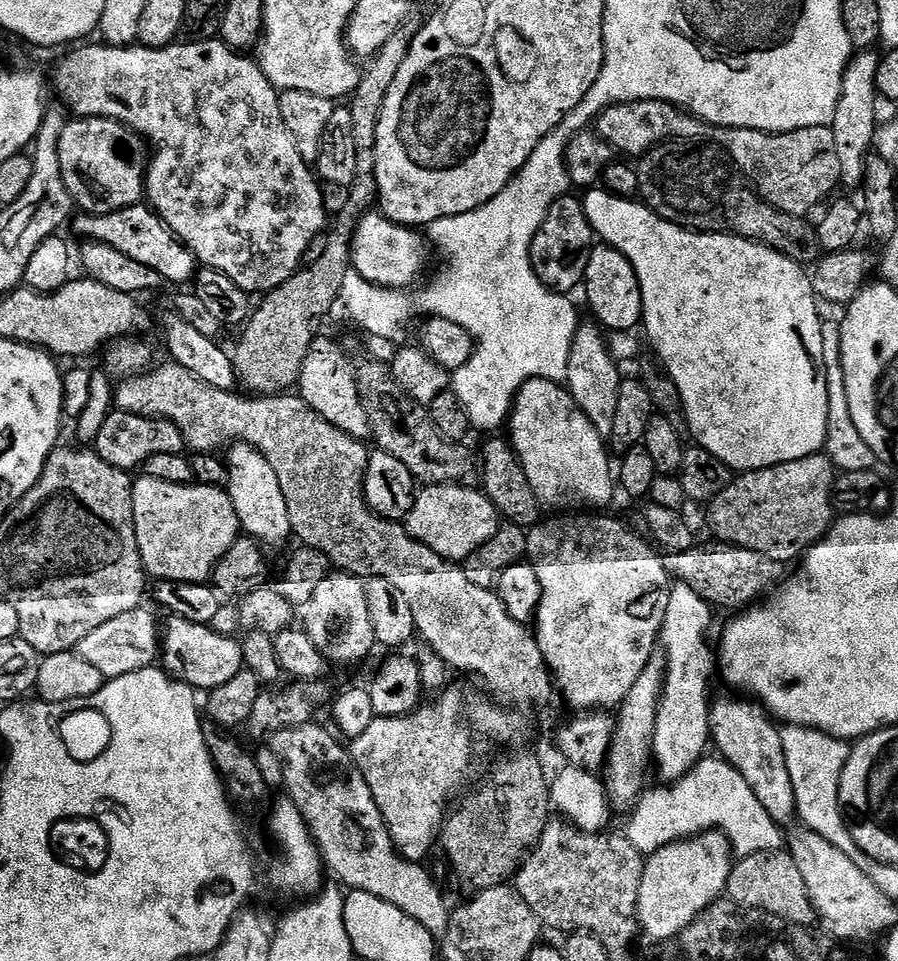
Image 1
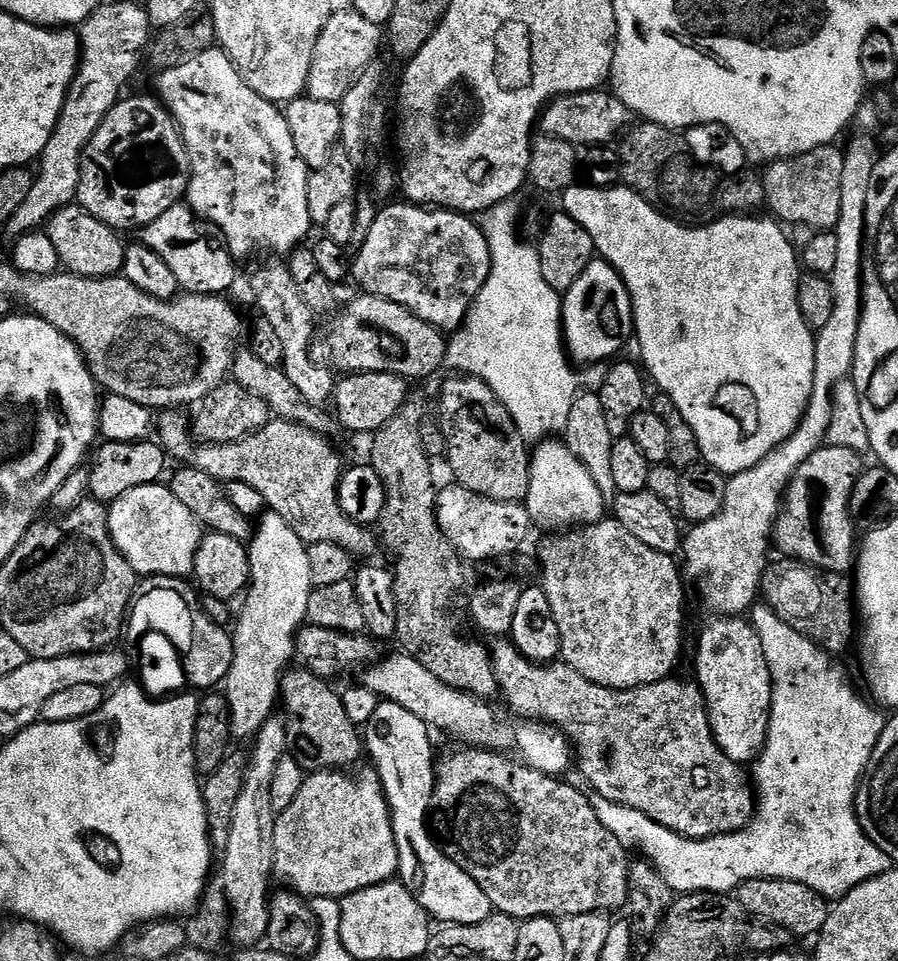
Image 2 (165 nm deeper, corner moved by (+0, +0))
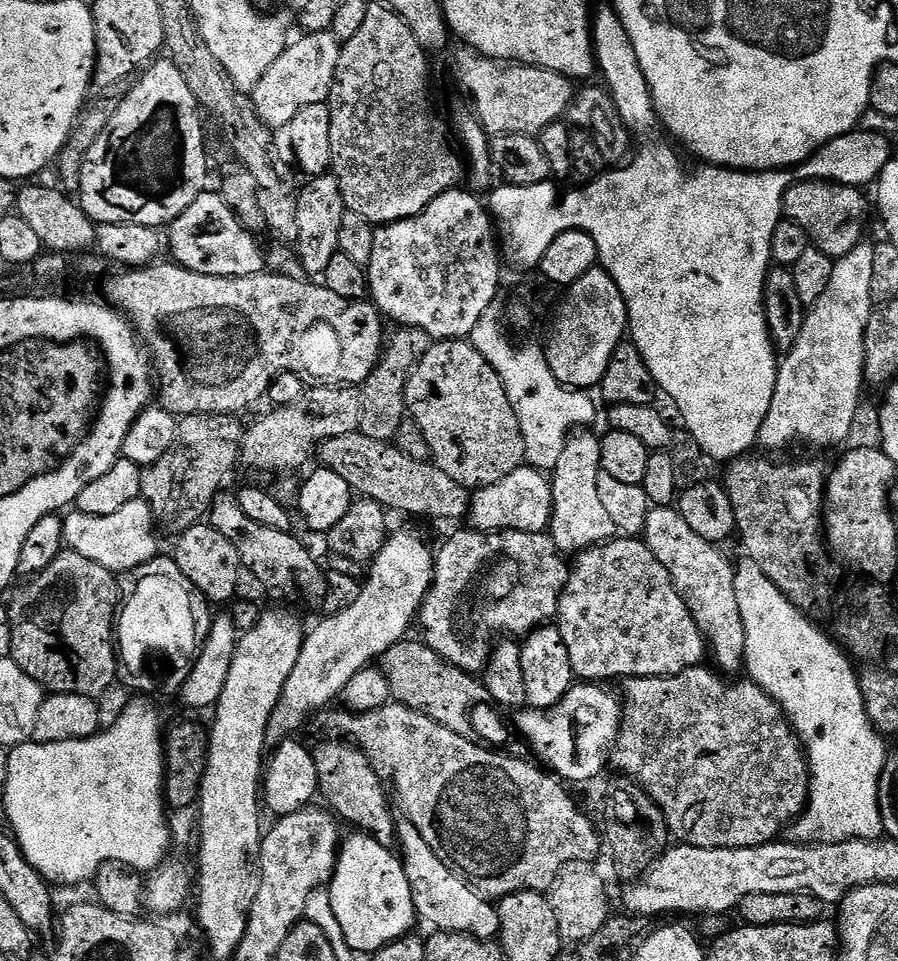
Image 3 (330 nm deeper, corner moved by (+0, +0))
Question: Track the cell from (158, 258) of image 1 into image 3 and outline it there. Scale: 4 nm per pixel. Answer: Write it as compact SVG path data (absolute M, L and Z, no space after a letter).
M206 190L202 195L199 195L174 223L168 226L167 232L167 243L169 240L173 250L176 251L175 263L181 264L183 268L194 270L195 273L207 276L243 276L256 275L265 269L264 254L259 244L251 237L253 236L251 231L242 225L240 219L229 208L222 196L215 191L212 193L212 190Z

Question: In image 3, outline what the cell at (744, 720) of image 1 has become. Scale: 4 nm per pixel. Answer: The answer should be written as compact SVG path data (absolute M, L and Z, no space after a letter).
M704 539L698 546L688 549L684 554L685 564L673 576L673 584L687 602L695 624L704 635L710 658L712 656L715 662L713 665L721 673L731 676L730 674L743 669L746 634L736 602L733 569L730 564L728 568L727 560L717 550L719 549L713 543Z

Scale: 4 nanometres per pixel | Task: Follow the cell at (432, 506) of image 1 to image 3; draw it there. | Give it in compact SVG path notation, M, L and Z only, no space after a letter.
M522 466L494 486L475 489L471 503L477 532L543 532L552 523L552 485L539 468Z

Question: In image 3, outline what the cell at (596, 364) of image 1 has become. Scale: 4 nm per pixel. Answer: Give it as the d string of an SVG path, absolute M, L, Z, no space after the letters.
M590 430L575 431L565 444L562 457L552 471L552 523L550 535L562 554L578 554L596 544L608 543L617 537L617 526L601 500L601 441Z

